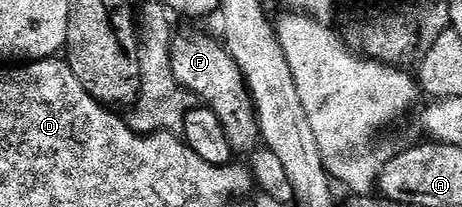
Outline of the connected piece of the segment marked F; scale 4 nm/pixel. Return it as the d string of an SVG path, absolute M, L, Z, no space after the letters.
M182 30L169 43L170 63L176 80L186 89L187 94L198 98L203 107L216 112L216 120L224 124L228 144L235 155L253 155L259 149L261 128L258 126L257 110L250 95L246 80L236 60L227 52L217 37L201 34L198 30Z

